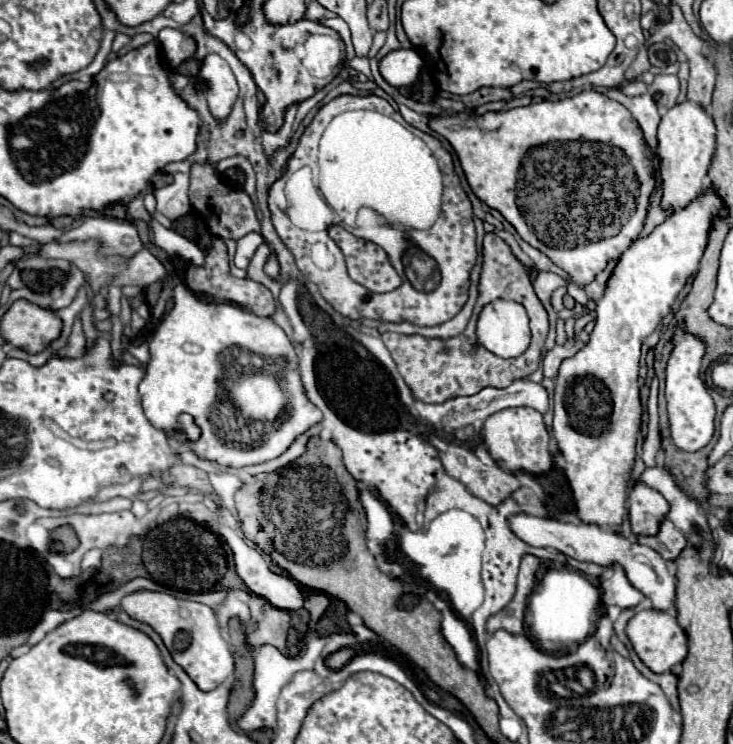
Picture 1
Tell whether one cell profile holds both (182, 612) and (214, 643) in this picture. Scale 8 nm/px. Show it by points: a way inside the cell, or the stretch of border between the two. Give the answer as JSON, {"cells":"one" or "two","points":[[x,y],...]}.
{"cells":"one","points":[[198,629]]}

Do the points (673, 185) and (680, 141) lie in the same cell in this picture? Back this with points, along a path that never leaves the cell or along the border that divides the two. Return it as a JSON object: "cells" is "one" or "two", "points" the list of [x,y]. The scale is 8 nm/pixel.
{"cells":"one","points":[[674,163]]}

